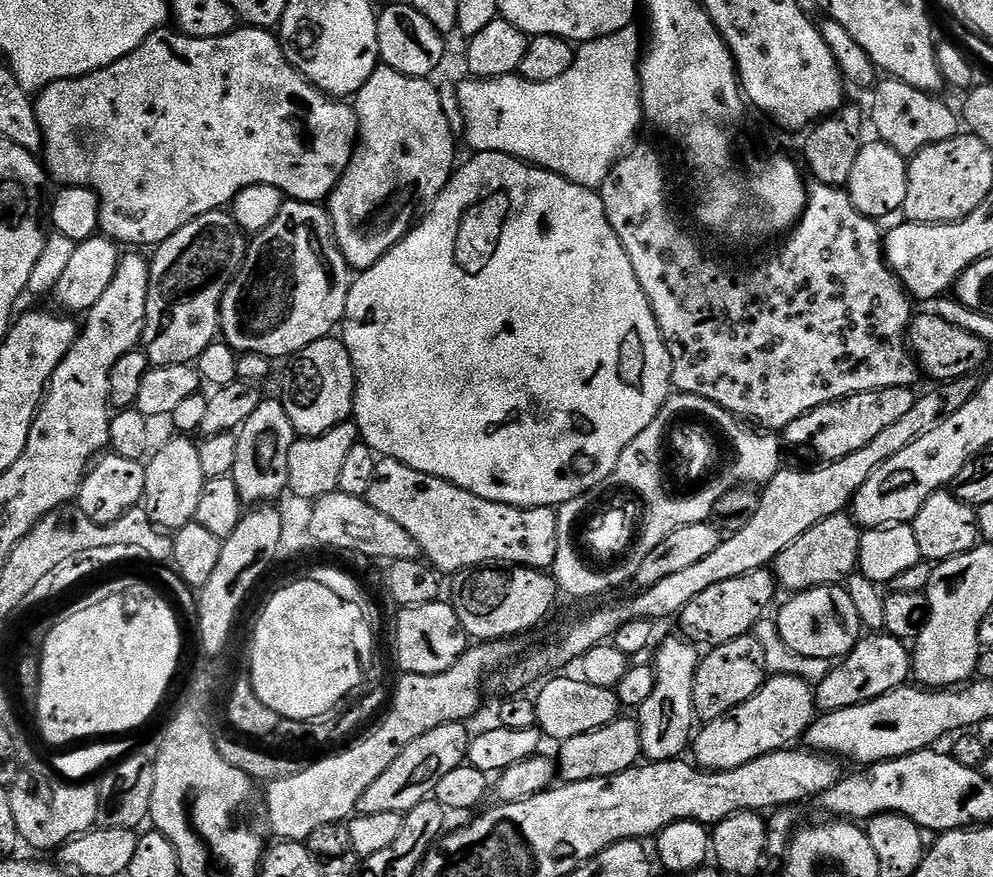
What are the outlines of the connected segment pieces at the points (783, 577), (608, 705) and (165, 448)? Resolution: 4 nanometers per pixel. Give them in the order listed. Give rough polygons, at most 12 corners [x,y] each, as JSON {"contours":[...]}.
{"contours":[[[847,511],[810,526],[774,561],[788,594],[843,585],[860,562]],[[560,674],[534,696],[536,723],[563,742],[612,724],[613,689]],[[197,441],[146,464],[142,506],[161,530],[195,521],[206,479]]]}

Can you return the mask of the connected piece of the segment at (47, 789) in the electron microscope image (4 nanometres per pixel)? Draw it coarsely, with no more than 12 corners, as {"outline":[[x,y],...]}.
{"outline":[[48,768],[8,788],[16,835],[59,850],[97,827],[99,787]]}

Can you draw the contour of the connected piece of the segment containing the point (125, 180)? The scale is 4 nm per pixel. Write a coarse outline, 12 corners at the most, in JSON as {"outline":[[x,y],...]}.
{"outline":[[269,29],[150,34],[35,97],[42,163],[158,246],[327,201],[356,109]]}

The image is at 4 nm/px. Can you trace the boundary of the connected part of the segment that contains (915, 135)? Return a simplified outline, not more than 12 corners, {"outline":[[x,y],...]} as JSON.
{"outline":[[884,78],[875,135],[906,158],[961,135],[939,95]]}

